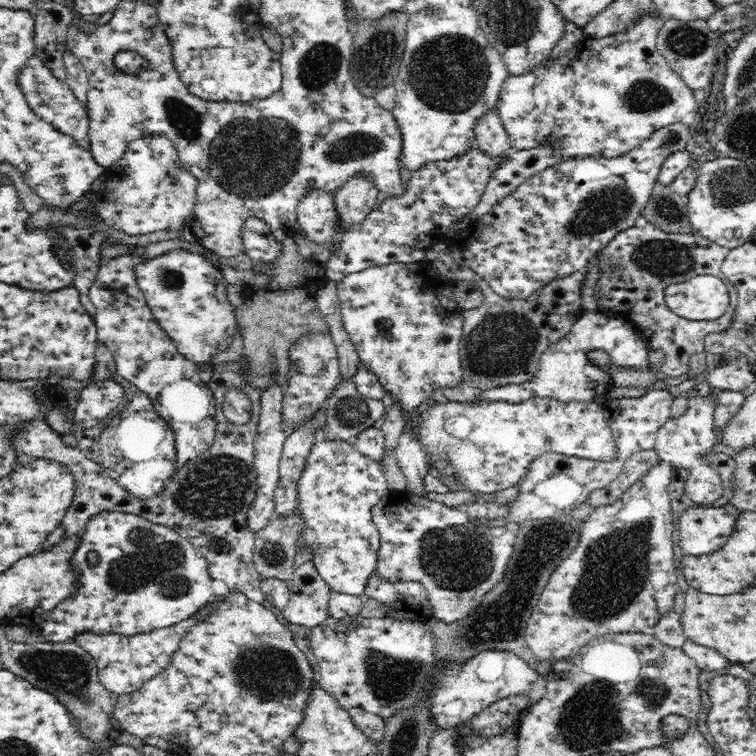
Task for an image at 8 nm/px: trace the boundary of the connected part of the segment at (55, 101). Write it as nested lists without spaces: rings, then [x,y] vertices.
[[[30,57],[20,75],[20,84],[26,94],[26,99],[32,111],[47,124],[50,124],[58,132],[72,136],[74,142],[87,152],[92,152],[92,141],[90,140],[90,116],[86,104],[76,98],[69,84],[54,76],[51,68],[44,64],[41,58]]]

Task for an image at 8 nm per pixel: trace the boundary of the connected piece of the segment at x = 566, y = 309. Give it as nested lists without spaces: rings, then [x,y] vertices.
[[[440,239],[429,250],[425,251],[424,260],[433,265],[443,278],[474,280],[482,289],[484,300],[479,307],[460,310],[462,334],[459,340],[462,378],[456,386],[438,386],[431,394],[436,403],[464,402],[474,400],[480,391],[507,384],[520,384],[532,380],[539,366],[540,355],[558,338],[566,336],[572,325],[586,311],[583,308],[583,286],[587,279],[585,271],[548,284],[540,298],[558,298],[559,307],[546,308],[544,304],[530,302],[526,299],[507,299],[489,289],[488,283],[481,279],[470,268],[456,266],[448,257],[445,239]]]

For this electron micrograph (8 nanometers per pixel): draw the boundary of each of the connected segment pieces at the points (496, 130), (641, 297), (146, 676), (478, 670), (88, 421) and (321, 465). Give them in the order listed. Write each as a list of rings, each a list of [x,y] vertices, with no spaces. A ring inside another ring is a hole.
[[[498,108],[491,109],[480,116],[475,125],[475,144],[490,155],[504,155],[512,151],[508,132]]]
[[[649,223],[645,228],[630,228],[599,252],[595,264],[596,278],[592,282],[592,297],[598,311],[626,321],[642,335],[650,352],[660,353],[660,362],[656,364],[661,376],[680,378],[690,372],[692,354],[705,351],[707,336],[724,333],[732,326],[739,292],[736,286],[727,282],[730,305],[724,314],[712,320],[694,321],[676,314],[668,306],[666,289],[702,274],[722,277],[722,265],[729,252],[730,248],[710,239],[666,233]]]
[[[216,602],[210,604],[207,609],[203,609],[201,613],[187,621],[179,622],[161,630],[154,630],[154,632],[144,634],[144,636],[123,638],[122,636],[95,636],[91,634],[80,636],[74,642],[80,644],[94,656],[99,670],[99,679],[106,688],[118,695],[128,694],[142,686],[153,676],[156,676],[164,668],[164,664],[172,658],[172,652],[178,649],[179,641],[185,634],[188,626],[208,614],[214,606],[216,606]]]
[[[484,651],[469,663],[443,672],[443,683],[432,700],[432,713],[438,719],[440,728],[446,729],[454,724],[479,714],[498,700],[507,696],[528,694],[532,682],[538,678],[538,672],[530,667],[529,661],[508,651]]]
[[[97,380],[88,385],[85,385],[81,390],[82,402],[78,402],[75,407],[74,419],[77,424],[85,427],[92,428],[97,424],[100,424],[103,420],[116,412],[116,406],[122,404],[122,400],[125,397],[124,382],[118,380]]]
[[[320,439],[307,456],[307,467],[297,488],[299,500],[297,508],[305,518],[306,525],[303,542],[308,549],[309,546],[314,549],[312,559],[315,559],[320,576],[332,591],[346,592],[358,597],[365,594],[368,582],[377,570],[381,547],[381,536],[373,521],[371,508],[388,490],[383,467],[360,455],[349,441]]]

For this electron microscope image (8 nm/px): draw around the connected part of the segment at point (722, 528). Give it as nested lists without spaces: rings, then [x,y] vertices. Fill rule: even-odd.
[[[730,504],[717,508],[700,506],[686,509],[678,523],[680,548],[694,556],[716,552],[726,544],[739,513]]]

